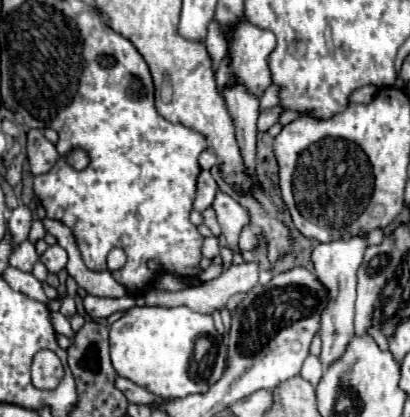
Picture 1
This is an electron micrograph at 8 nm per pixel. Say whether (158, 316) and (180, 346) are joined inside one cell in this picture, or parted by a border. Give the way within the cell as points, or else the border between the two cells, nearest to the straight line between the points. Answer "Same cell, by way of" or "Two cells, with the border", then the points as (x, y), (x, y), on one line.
Same cell, by way of (164, 333)

